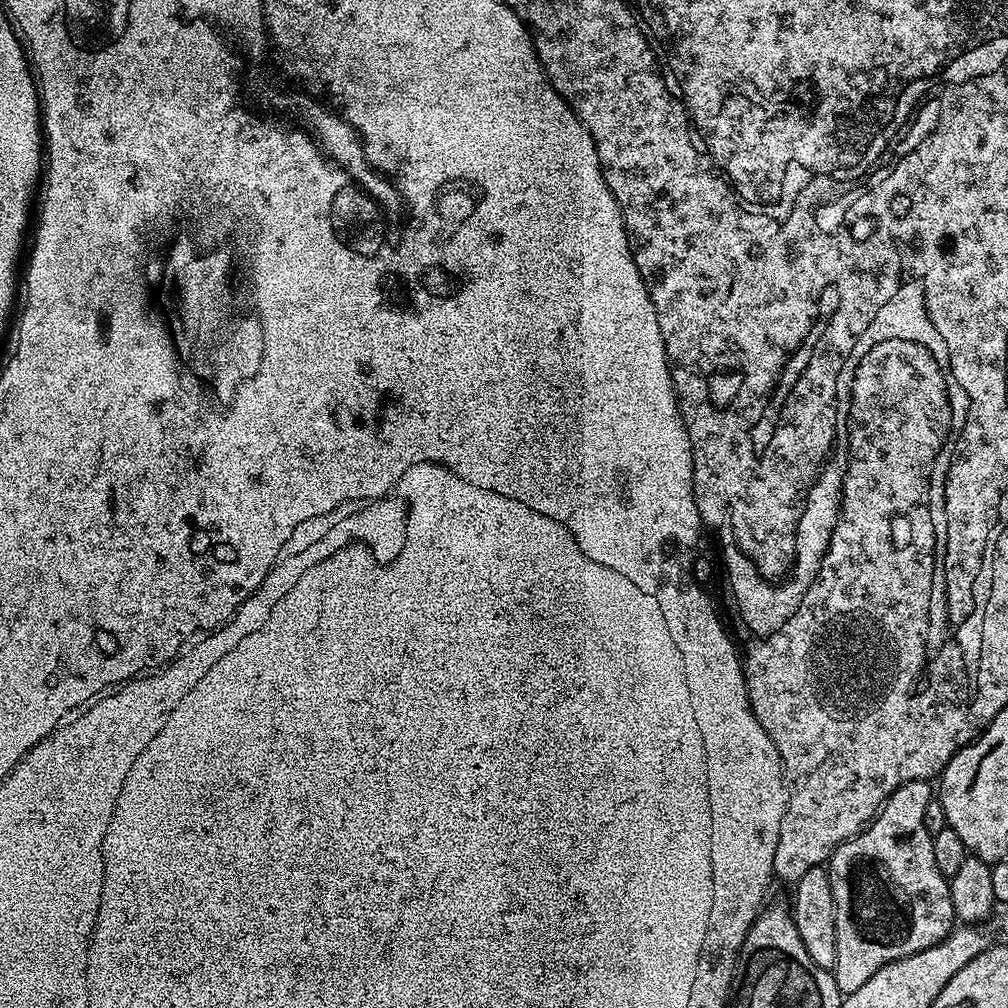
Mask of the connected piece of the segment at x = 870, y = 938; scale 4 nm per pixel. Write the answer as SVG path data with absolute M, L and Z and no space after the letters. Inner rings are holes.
M911 780L902 786L898 786L898 790L894 790L890 794L890 798L884 803L883 808L876 813L876 819L863 832L860 832L857 836L851 836L849 840L837 846L826 861L828 877L830 878L830 890L834 890L836 933L838 934L838 958L834 958L834 966L830 971L841 994L858 990L858 986L863 986L874 973L882 970L882 966L886 966L898 958L906 958L918 950L926 950L930 946L942 942L942 938L946 938L952 932L954 921L956 920L956 911L954 910L954 902L950 898L950 890L948 889L949 877L944 876L942 870L938 870L938 866L934 862L933 833L928 832L924 825L926 806L933 798L934 788L927 780Z

